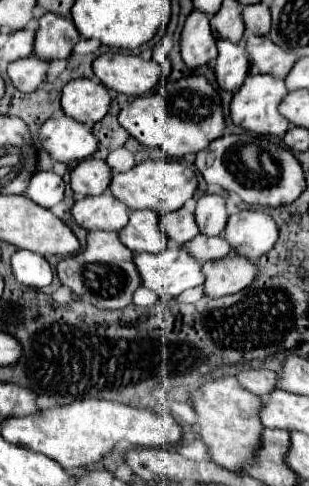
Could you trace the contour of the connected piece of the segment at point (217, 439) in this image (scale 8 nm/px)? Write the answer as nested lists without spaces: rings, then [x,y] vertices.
[[[217,378],[211,382],[205,382],[197,394],[191,394],[191,404],[197,414],[195,428],[201,436],[203,444],[207,446],[207,452],[211,460],[227,470],[237,470],[247,464],[259,446],[263,424],[259,422],[259,408],[261,398],[251,394],[249,390],[241,388],[235,378]]]

